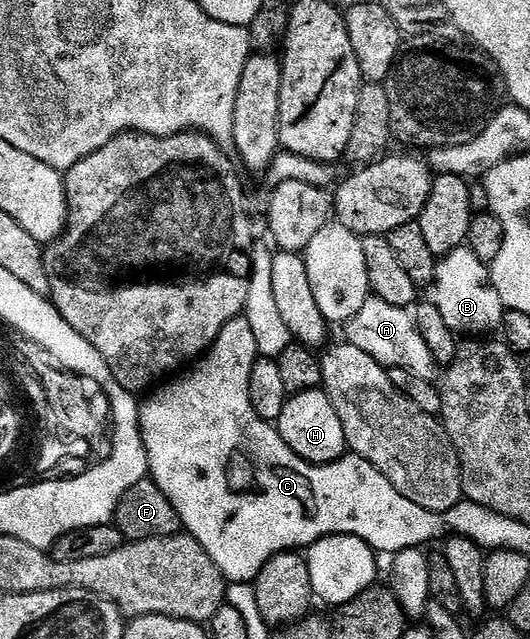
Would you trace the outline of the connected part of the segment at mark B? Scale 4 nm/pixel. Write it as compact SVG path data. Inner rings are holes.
M468 247L452 250L448 255L438 260L438 269L433 283L433 303L437 304L444 322L454 333L463 334L490 334L502 326L502 299L496 294L494 284L490 281L489 267L472 254Z

